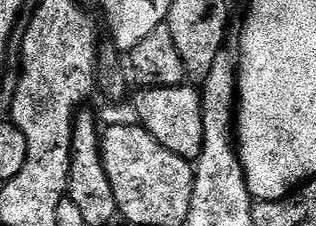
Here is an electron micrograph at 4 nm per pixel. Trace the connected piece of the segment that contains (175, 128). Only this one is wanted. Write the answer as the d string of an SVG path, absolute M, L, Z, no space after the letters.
M184 82L177 86L161 86L160 88L144 88L136 91L133 103L139 123L165 150L173 150L177 158L185 158L192 162L198 160L201 154L201 146L205 146L205 122L203 121L203 111L201 102L203 101L200 89Z

